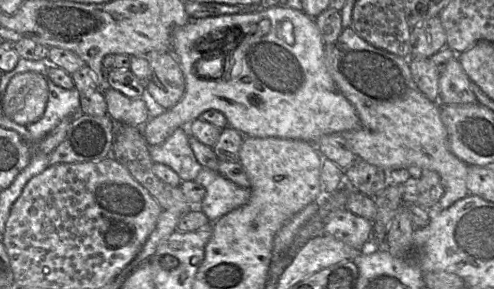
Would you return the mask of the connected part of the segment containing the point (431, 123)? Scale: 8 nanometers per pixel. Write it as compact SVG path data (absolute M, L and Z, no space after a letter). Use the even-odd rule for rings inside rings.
M352 27L344 28L335 43L325 46L325 63L329 74L344 97L354 106L360 119L358 128L343 134L359 159L391 171L418 167L437 172L442 180L444 194L437 209L446 209L469 194L466 178L468 165L450 150L448 134L440 116L439 102L430 101L413 80L407 59L386 50L375 48L362 39Z

